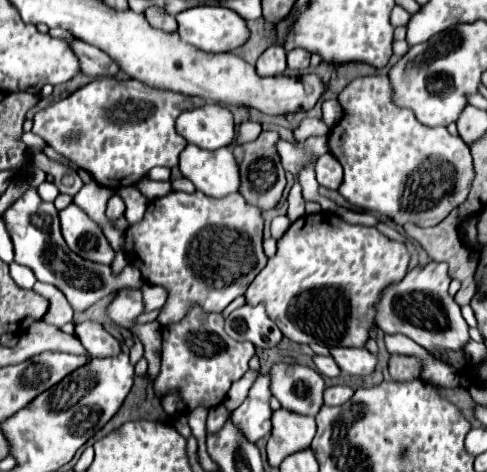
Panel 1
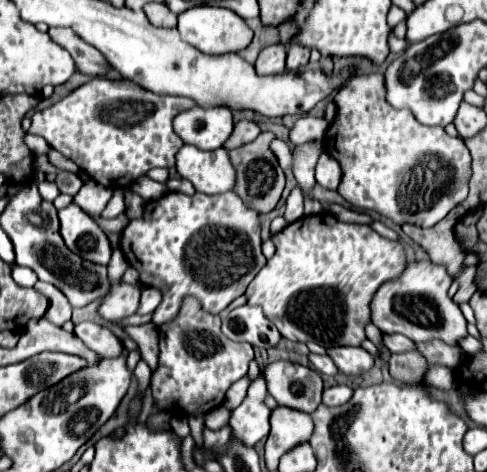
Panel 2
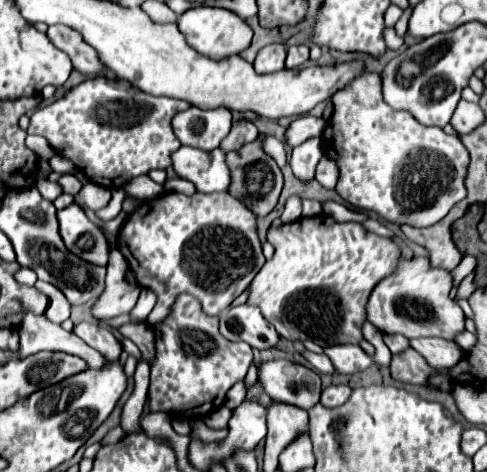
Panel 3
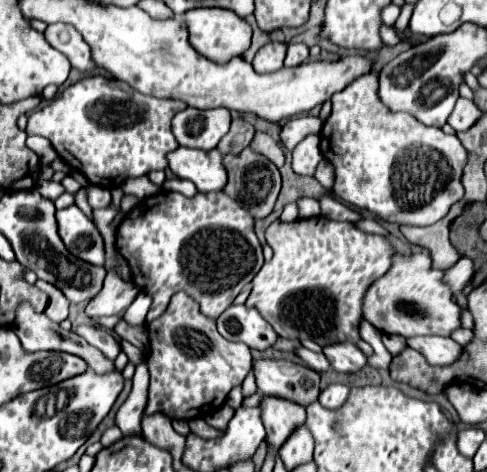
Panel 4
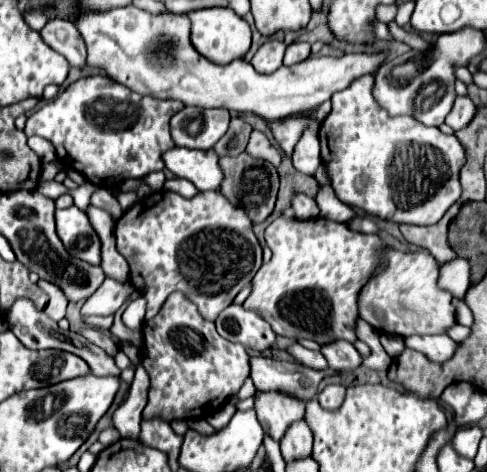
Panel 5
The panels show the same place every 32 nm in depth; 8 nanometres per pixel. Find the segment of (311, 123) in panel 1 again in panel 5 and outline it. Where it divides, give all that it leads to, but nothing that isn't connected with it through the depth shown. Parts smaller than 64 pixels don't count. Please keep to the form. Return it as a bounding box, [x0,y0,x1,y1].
[264,116,308,156]

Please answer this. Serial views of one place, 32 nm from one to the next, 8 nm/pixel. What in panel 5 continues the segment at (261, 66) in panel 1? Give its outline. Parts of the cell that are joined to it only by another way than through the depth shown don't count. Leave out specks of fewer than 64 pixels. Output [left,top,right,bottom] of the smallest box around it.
[250,40,286,74]

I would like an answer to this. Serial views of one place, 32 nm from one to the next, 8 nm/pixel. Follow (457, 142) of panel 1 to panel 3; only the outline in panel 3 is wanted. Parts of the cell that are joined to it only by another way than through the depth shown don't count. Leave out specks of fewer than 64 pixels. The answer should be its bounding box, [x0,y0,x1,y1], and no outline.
[322,72,470,226]

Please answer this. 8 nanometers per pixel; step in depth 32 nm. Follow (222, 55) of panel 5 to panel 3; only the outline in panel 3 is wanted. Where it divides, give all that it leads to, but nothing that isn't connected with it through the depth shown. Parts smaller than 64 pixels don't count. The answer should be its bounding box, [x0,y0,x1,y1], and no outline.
[178,6,252,60]

